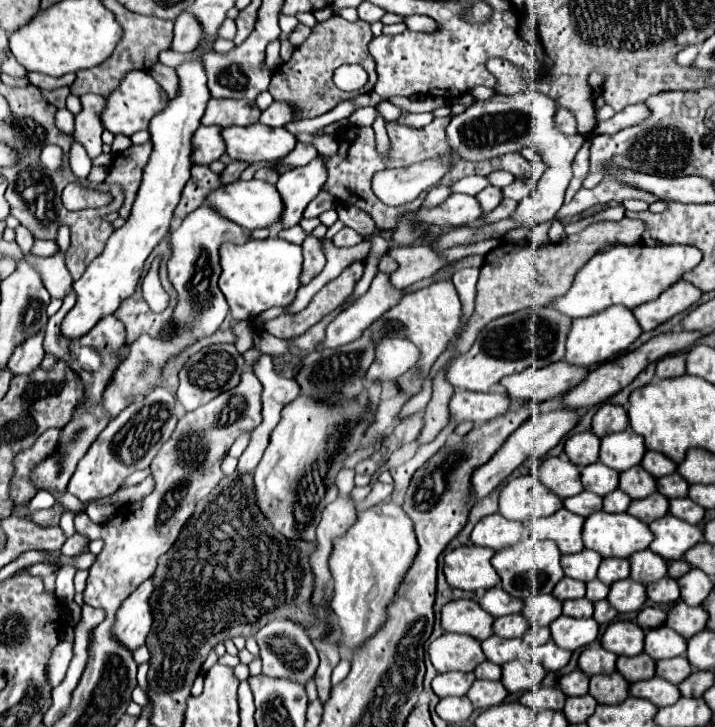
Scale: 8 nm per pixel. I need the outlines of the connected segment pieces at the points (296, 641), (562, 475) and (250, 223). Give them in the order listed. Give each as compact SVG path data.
M274 618L256 632L256 642L260 646L262 674L274 676L274 678L292 678L304 684L308 682L308 678L314 676L318 668L318 654L302 624L290 618Z
M564 456L546 458L538 466L538 478L540 478L540 482L544 486L548 486L562 500L566 500L568 496L576 496L576 494L582 492L580 470L578 470L578 466L574 466Z
M248 180L248 182L232 182L232 184L226 184L226 186L220 186L218 190L214 190L206 202L210 206L214 206L222 216L226 216L228 220L240 224L242 228L246 230L256 230L256 228L270 228L274 226L276 222L280 222L280 216L282 216L282 210L284 210L284 204L282 204L282 198L276 190L276 186L268 184L268 182L262 182L262 180Z

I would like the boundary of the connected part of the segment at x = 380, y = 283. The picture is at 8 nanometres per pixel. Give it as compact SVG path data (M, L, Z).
M378 272L378 276L372 280L370 290L364 296L360 296L352 306L348 306L344 312L340 312L336 320L326 328L326 338L322 346L336 348L360 338L362 332L372 322L376 322L384 312L396 306L402 296L404 290L394 288L390 284L388 274Z

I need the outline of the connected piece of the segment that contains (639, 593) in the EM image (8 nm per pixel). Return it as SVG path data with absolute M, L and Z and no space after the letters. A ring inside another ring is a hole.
M630 578L618 580L610 586L608 602L618 610L618 612L634 612L640 610L646 602L646 588L638 582L632 582Z

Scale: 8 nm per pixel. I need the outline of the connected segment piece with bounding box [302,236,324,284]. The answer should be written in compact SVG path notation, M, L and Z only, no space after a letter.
M308 236L302 244L302 252L304 252L304 270L302 270L302 284L308 284L314 276L320 274L320 270L324 268L324 256L322 254L310 254L310 246L308 246Z

